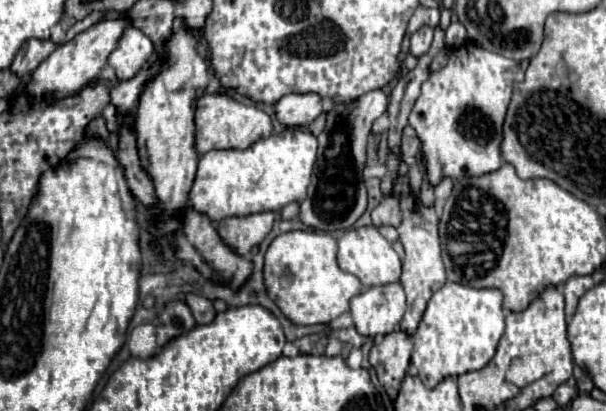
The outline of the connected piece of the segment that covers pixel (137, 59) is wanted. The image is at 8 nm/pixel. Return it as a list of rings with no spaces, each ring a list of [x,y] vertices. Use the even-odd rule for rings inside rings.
[[[129,27],[117,45],[117,51],[109,55],[109,65],[115,69],[117,79],[131,79],[151,57],[155,55],[153,41],[139,29]]]

